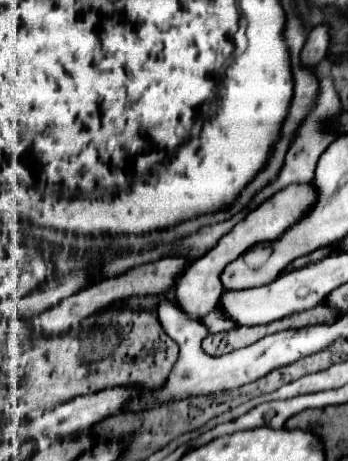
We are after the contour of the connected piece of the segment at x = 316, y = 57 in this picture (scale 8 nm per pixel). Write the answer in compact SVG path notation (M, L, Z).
M320 25L308 33L306 45L302 49L302 63L308 67L316 67L328 53L328 27Z

